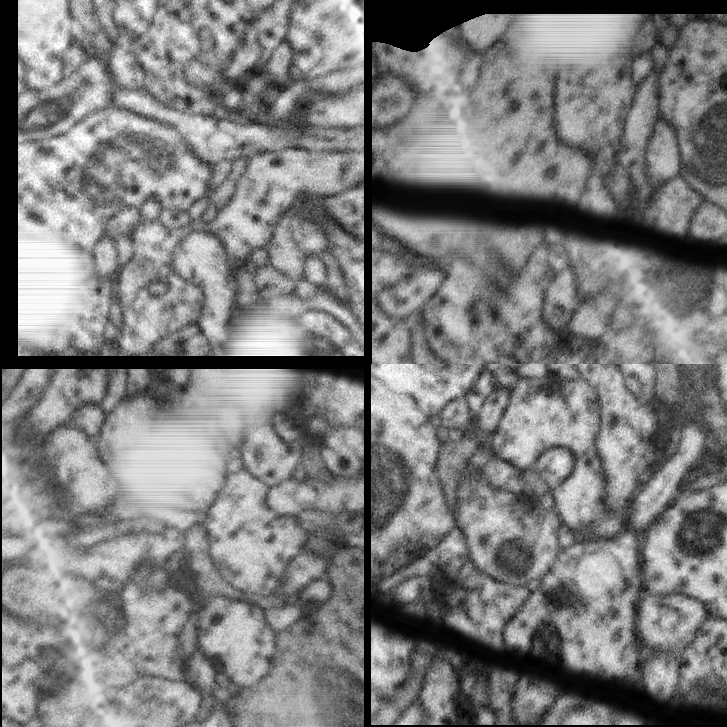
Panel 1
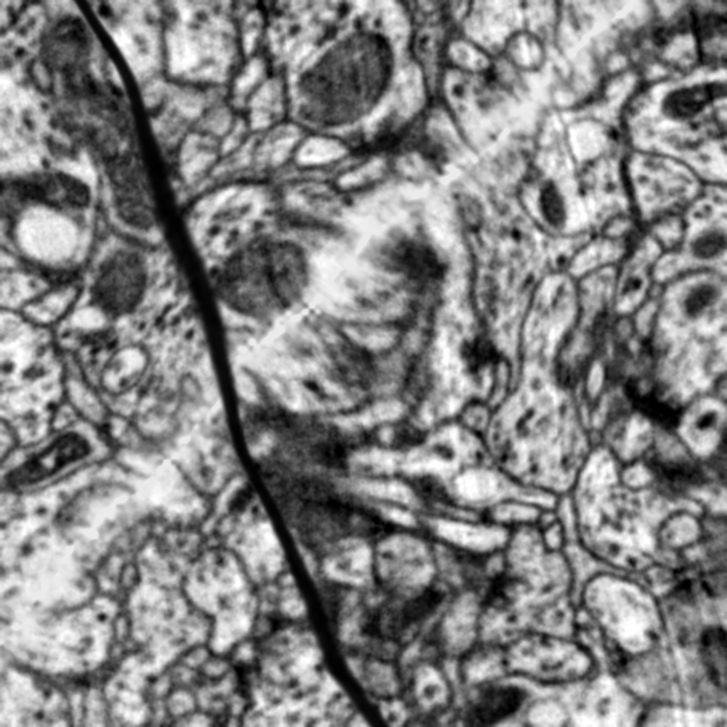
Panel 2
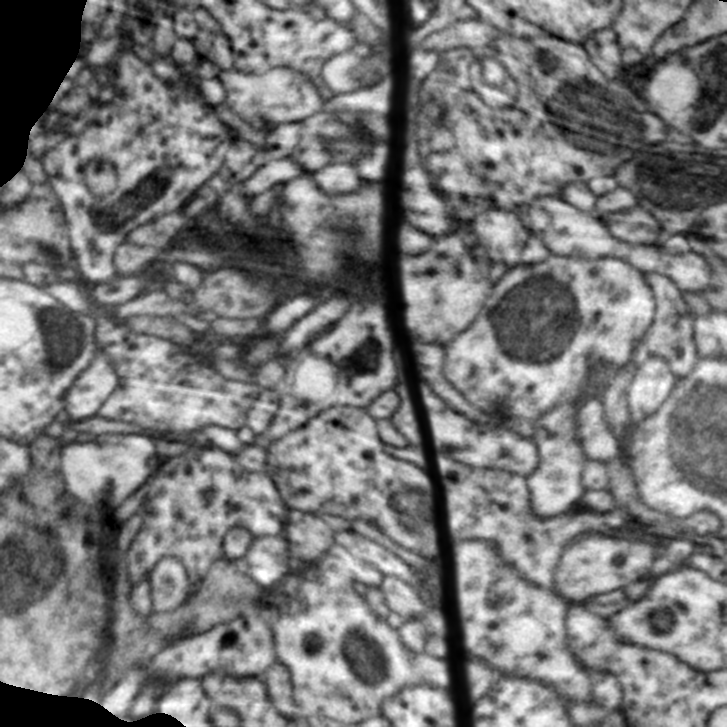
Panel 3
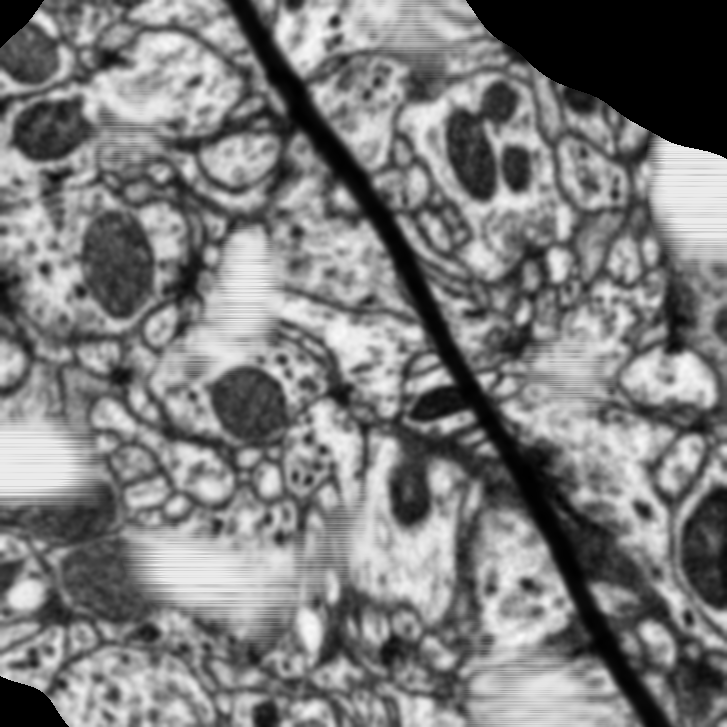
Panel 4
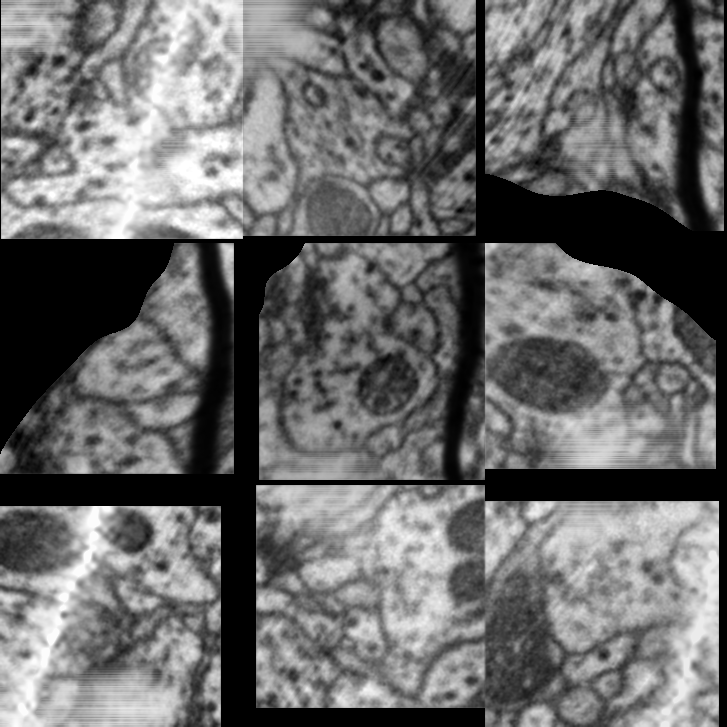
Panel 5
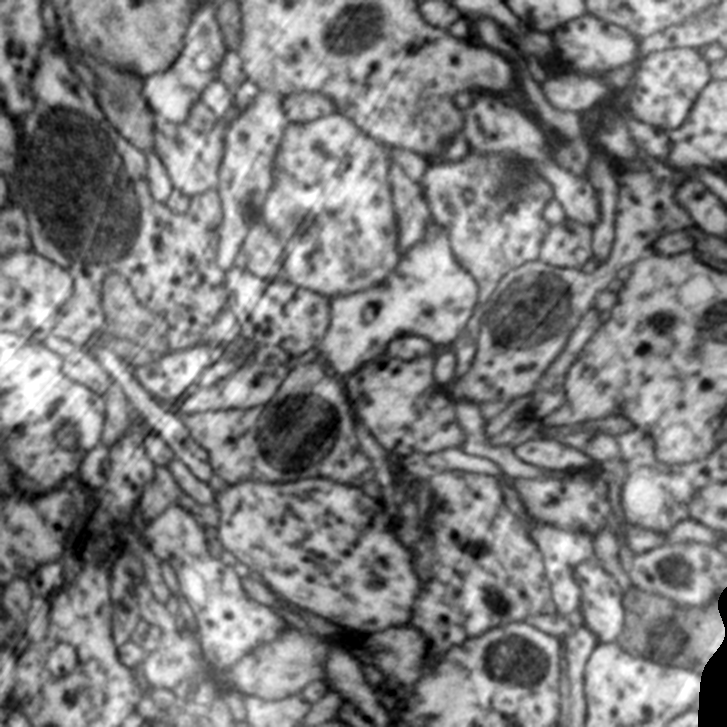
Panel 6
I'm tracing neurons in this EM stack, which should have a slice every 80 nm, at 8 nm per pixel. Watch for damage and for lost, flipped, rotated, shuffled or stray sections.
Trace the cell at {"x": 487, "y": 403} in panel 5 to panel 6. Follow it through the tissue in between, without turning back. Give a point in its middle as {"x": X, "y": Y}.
{"x": 302, "y": 108}

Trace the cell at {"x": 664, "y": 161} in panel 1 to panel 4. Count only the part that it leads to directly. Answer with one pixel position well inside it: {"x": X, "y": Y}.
{"x": 105, "y": 359}

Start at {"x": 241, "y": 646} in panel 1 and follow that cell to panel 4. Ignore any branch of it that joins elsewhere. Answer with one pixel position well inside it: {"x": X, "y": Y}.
{"x": 669, "y": 375}

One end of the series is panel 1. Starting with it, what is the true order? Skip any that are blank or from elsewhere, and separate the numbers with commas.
1, 2, 3, 4, 5, 6

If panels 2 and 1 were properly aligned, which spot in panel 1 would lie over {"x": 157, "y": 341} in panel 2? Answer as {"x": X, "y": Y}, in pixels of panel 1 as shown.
{"x": 525, "y": 363}

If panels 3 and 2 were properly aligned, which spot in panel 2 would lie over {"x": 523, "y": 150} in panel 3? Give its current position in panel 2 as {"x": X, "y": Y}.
{"x": 170, "y": 321}

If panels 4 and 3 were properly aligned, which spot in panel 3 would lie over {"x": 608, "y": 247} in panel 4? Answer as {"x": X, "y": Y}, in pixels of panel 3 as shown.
{"x": 195, "y": 597}

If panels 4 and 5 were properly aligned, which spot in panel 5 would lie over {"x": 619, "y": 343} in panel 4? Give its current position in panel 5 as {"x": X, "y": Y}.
{"x": 269, "y": 689}

